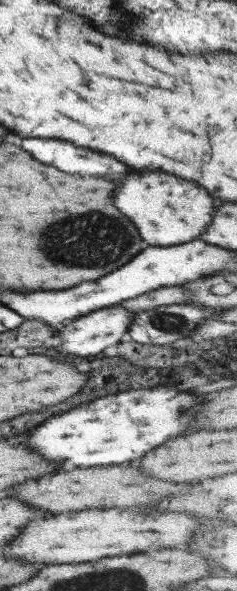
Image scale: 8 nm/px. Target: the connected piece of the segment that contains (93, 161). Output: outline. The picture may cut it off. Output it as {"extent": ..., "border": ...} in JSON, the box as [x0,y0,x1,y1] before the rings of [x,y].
{"extent":[20,138,126,178],"border":[[[24,138],[20,146],[38,162],[54,166],[62,172],[82,176],[110,176],[110,178],[122,178],[126,174],[126,166],[116,162],[114,158],[72,146],[70,142],[54,138]]]}

